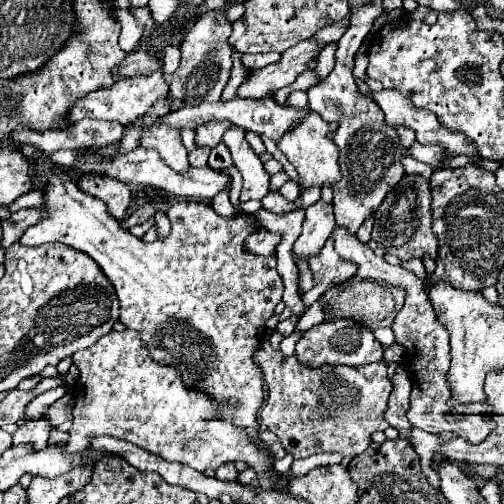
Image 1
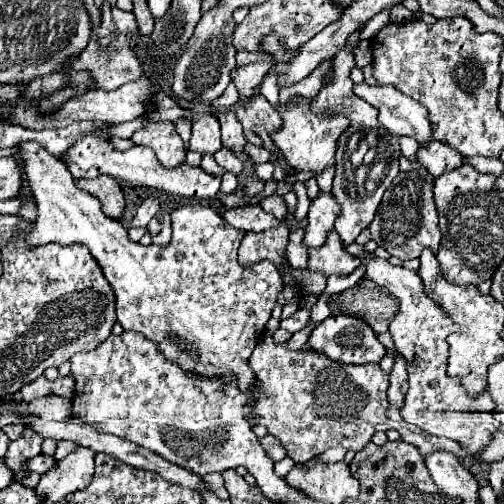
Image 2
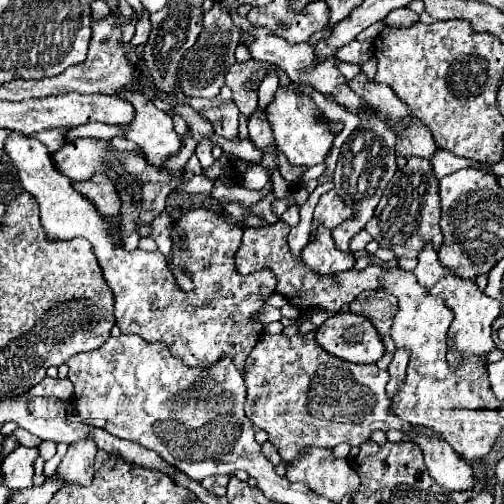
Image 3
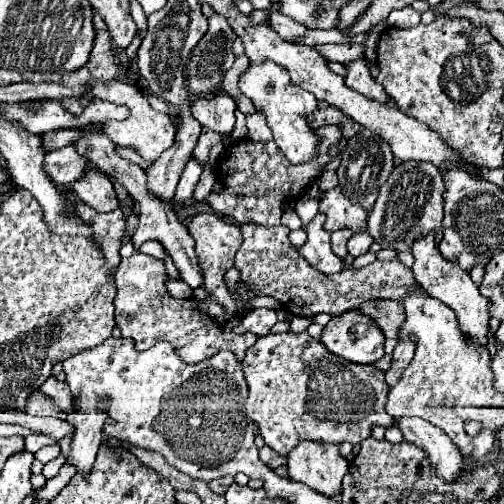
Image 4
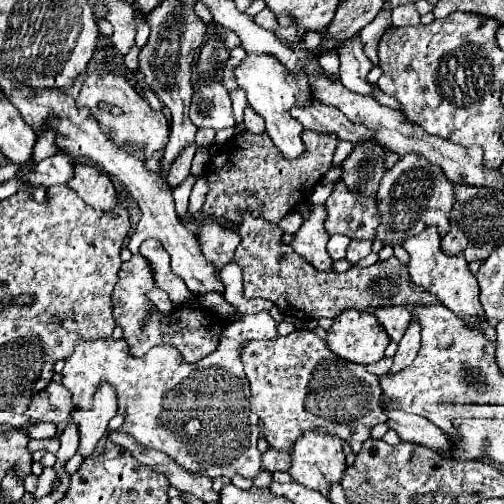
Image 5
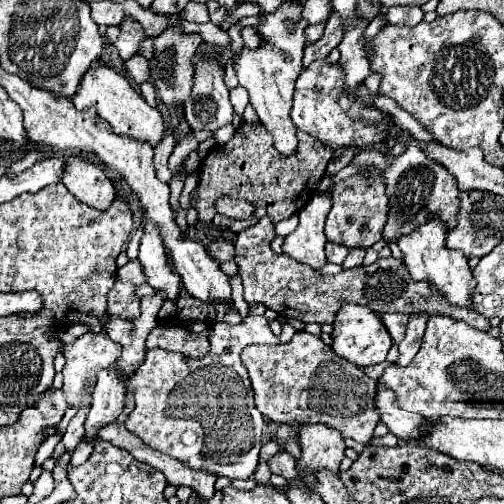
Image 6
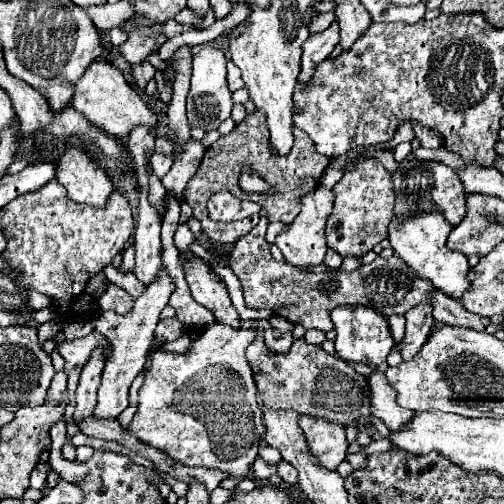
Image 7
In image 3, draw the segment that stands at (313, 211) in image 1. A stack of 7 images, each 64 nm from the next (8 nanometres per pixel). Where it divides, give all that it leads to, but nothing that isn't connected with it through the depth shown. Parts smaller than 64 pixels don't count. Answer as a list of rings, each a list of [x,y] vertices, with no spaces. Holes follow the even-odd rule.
[[[330,190],[320,198],[320,202],[318,202],[316,210],[314,210],[314,222],[312,224],[314,224],[314,228],[320,226],[320,224],[338,226],[344,220],[350,220],[354,216],[356,216],[356,210],[346,206],[344,200],[334,190]]]

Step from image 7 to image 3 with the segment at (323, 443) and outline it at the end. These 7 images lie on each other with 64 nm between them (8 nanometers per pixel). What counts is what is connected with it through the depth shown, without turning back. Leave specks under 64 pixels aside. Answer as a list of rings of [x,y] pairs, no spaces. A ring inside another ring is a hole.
[[[310,448],[304,456],[288,462],[286,476],[290,482],[304,482],[316,494],[340,502],[344,492],[358,490],[360,480],[346,458],[334,458],[332,448]]]

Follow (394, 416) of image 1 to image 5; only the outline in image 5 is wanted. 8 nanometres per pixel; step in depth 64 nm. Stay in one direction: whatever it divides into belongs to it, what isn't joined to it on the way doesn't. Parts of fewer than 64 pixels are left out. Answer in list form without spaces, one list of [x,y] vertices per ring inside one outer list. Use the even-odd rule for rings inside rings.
[[[412,322],[404,334],[404,338],[398,342],[398,352],[394,356],[394,364],[392,364],[392,370],[390,374],[406,368],[412,364],[412,360],[416,358],[418,354],[418,348],[420,348],[420,324]]]

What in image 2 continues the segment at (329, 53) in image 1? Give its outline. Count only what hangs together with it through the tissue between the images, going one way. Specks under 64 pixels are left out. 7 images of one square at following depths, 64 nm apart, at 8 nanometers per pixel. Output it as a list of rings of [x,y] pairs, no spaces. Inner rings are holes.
[[[332,60],[330,62],[324,62],[324,66],[316,68],[312,72],[312,76],[300,80],[298,84],[281,88],[279,91],[280,103],[285,104],[292,96],[304,96],[308,100],[314,100],[318,96],[320,88],[322,88],[322,82],[320,82],[322,80],[322,74],[326,74],[326,70],[330,70],[330,64],[332,64]]]

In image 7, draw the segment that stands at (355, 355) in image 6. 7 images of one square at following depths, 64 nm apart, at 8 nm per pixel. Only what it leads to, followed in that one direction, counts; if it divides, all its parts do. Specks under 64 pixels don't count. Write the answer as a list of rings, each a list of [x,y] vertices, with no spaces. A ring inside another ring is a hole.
[[[338,306],[330,312],[330,318],[332,318],[334,330],[336,330],[336,354],[342,360],[364,362],[364,364],[372,362],[378,366],[392,352],[394,338],[390,334],[388,322],[376,310],[366,308],[366,306]]]

